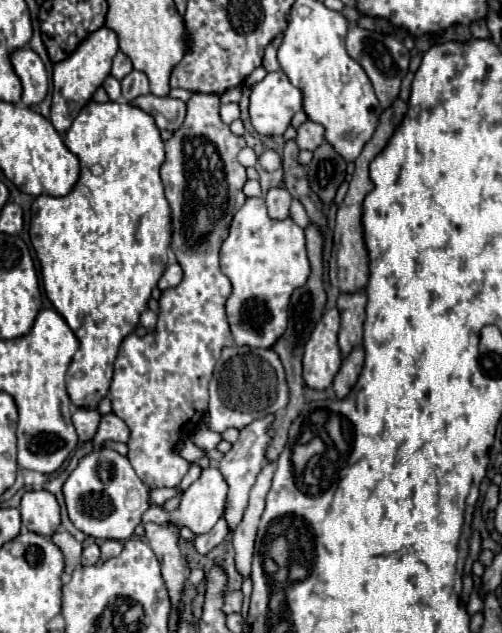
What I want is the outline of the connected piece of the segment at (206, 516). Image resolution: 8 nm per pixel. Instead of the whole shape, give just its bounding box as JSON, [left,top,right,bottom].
[142,467,228,535]

